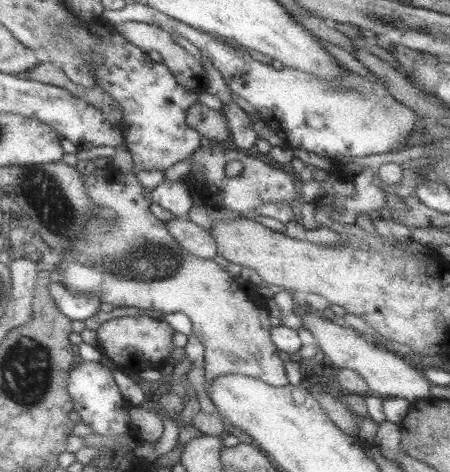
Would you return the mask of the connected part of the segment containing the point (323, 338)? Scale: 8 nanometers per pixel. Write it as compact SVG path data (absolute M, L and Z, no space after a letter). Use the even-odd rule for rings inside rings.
M314 310L304 316L303 326L318 339L319 349L333 360L333 365L337 370L349 368L362 374L368 380L372 394L384 398L406 398L413 404L418 400L433 396L433 384L429 378L425 377L424 369L414 366L402 356L386 349L378 341L362 334L357 329L341 326L335 323L335 320L326 319L320 312Z

